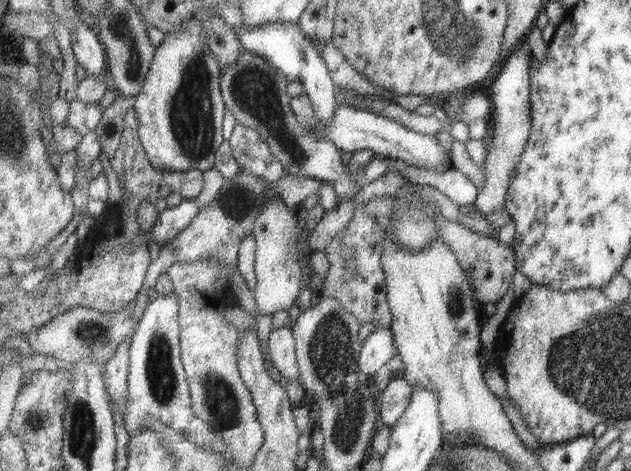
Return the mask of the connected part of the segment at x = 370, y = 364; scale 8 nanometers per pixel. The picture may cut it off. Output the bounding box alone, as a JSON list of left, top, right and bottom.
[359,328,398,375]

